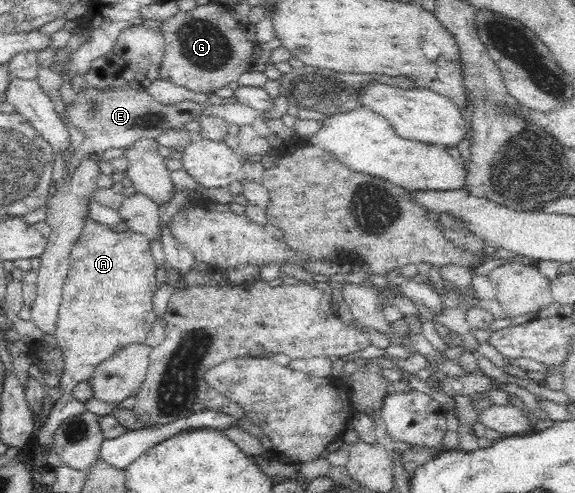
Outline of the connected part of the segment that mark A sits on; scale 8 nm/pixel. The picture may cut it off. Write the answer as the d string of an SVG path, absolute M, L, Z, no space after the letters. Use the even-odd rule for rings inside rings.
M89 217L84 220L84 228L77 238L70 256L68 274L61 290L60 312L55 333L56 344L62 349L65 358L59 383L62 396L45 413L44 425L40 428L37 436L39 445L45 454L46 447L53 445L53 434L57 426L60 426L64 419L87 410L84 404L72 396L74 386L83 380L89 380L95 368L103 360L114 356L123 347L144 345L148 333L157 320L157 315L152 309L152 296L158 288L156 283L157 268L150 250L150 245L154 240L130 230L114 232L110 226L99 224Z

